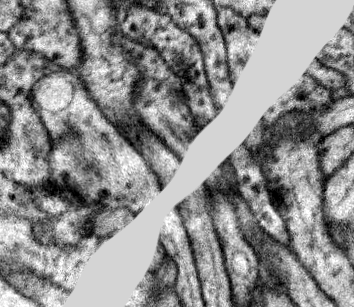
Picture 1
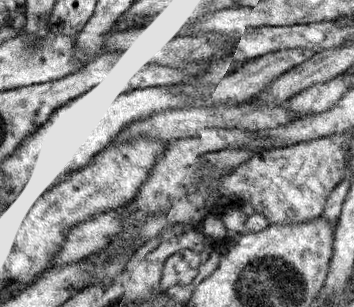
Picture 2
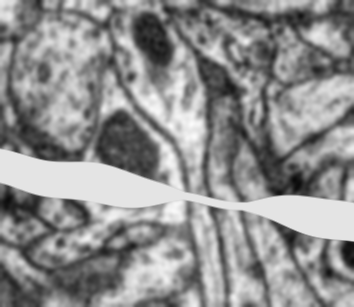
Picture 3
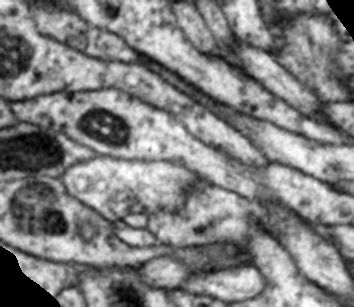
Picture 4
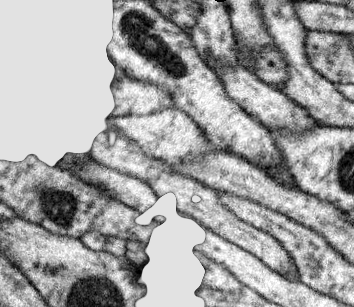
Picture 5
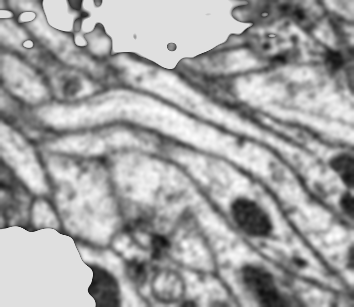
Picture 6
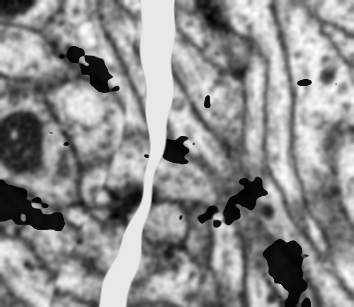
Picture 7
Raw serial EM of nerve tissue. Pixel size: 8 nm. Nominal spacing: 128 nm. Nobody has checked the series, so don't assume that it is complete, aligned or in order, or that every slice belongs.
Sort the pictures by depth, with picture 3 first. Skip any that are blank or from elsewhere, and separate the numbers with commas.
3, 1, 7, 5, 2, 6, 4

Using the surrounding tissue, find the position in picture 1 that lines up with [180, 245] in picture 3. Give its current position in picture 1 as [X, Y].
[174, 257]

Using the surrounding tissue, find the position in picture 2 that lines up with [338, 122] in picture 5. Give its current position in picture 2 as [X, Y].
[3, 85]

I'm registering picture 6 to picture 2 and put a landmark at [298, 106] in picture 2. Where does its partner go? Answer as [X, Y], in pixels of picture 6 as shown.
[73, 109]

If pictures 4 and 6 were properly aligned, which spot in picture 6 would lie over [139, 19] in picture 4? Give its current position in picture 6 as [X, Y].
[297, 99]

